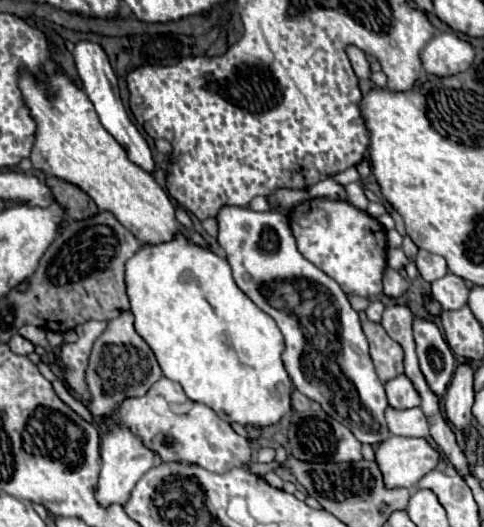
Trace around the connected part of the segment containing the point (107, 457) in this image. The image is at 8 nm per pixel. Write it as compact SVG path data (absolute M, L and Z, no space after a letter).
M125 427L111 429L105 435L105 439L101 439L101 475L99 475L99 489L95 491L99 505L125 507L141 475L147 473L157 463L159 463L159 457L151 449L147 449L143 443L139 443L139 439L135 439L135 435L131 435Z

